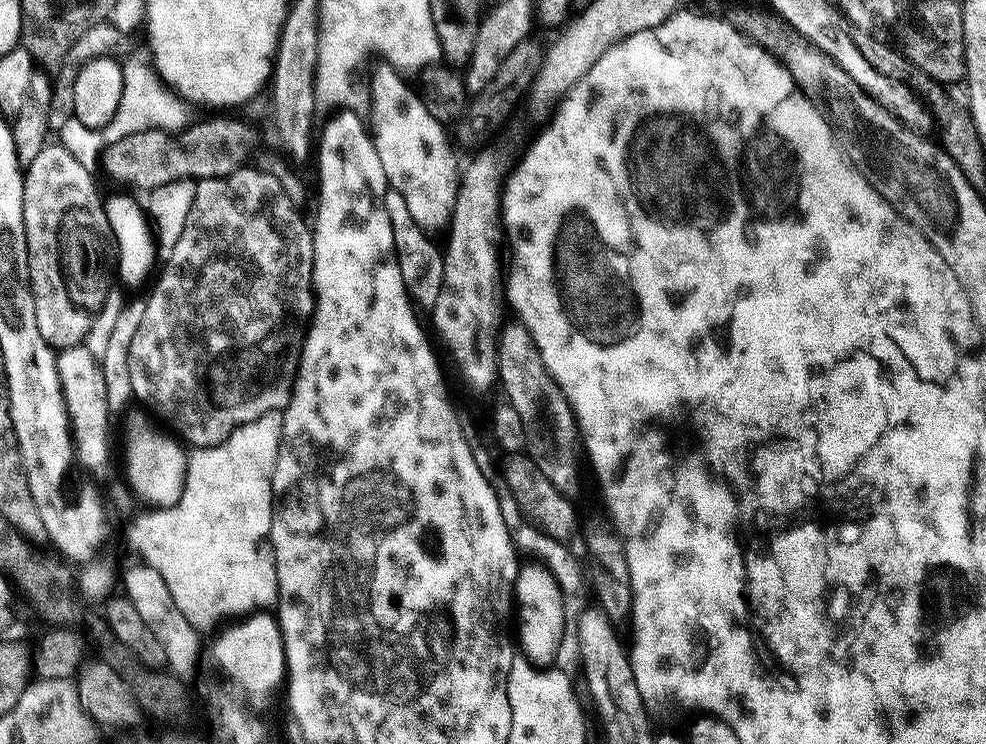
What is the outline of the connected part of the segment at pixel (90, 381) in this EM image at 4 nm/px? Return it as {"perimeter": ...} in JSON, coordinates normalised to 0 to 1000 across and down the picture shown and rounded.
{"perimeter":[[[86,465],[68,468],[57,480],[61,526],[65,531],[75,587],[79,624],[93,640],[101,640],[110,629],[110,550],[108,519],[102,485]]]}

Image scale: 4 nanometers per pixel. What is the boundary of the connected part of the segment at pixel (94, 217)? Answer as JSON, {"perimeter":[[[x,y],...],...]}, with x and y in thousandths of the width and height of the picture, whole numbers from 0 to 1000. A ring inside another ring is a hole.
{"perimeter":[[[83,272],[74,282],[73,290],[66,289],[61,300],[61,362],[65,364],[67,390],[78,411],[90,422],[100,418],[112,391],[110,380],[116,376],[116,345],[120,328],[104,273]]]}

